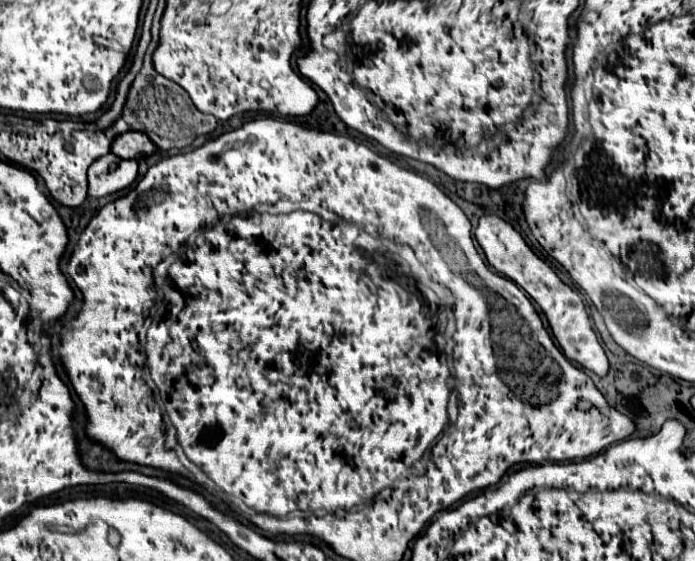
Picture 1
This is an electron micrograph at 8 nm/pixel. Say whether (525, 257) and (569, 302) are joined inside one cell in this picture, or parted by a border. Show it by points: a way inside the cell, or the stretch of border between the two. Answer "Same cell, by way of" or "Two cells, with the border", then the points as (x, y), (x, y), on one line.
Same cell, by way of (548, 279)

